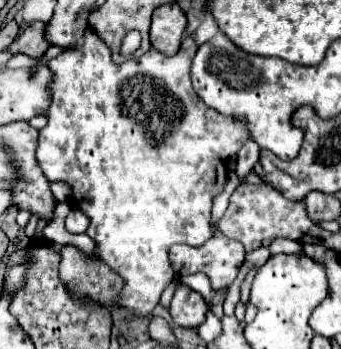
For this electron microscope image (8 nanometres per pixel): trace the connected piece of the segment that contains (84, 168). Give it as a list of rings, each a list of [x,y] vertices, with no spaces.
[[[88,33],[80,47],[62,51],[62,55],[54,57],[48,63],[48,67],[54,73],[54,81],[50,85],[52,105],[50,105],[50,109],[46,113],[48,115],[48,125],[40,131],[40,145],[38,145],[38,151],[36,151],[36,159],[38,159],[38,163],[40,163],[40,167],[42,167],[42,171],[44,171],[48,181],[64,181],[64,183],[72,185],[74,199],[78,201],[76,203],[78,204],[77,208],[90,217],[90,227],[88,227],[86,233],[96,241],[94,255],[98,259],[106,261],[116,273],[120,273],[126,279],[124,291],[120,293],[120,301],[118,301],[120,307],[126,307],[128,311],[134,311],[138,315],[148,315],[158,305],[160,295],[166,289],[166,285],[174,279],[174,271],[172,271],[170,261],[168,261],[168,247],[174,245],[174,243],[202,245],[204,241],[208,241],[214,235],[214,231],[210,229],[212,199],[214,199],[214,195],[218,195],[224,189],[224,183],[228,179],[228,167],[226,167],[228,165],[228,157],[234,155],[250,139],[246,123],[206,107],[204,101],[196,95],[196,91],[192,87],[192,81],[190,81],[190,65],[192,65],[192,57],[194,57],[196,49],[198,49],[196,41],[192,37],[186,37],[182,41],[180,51],[176,55],[172,55],[172,57],[162,55],[156,49],[150,49],[144,57],[128,59],[122,65],[118,65],[118,63],[112,61],[108,45],[98,35]]]

